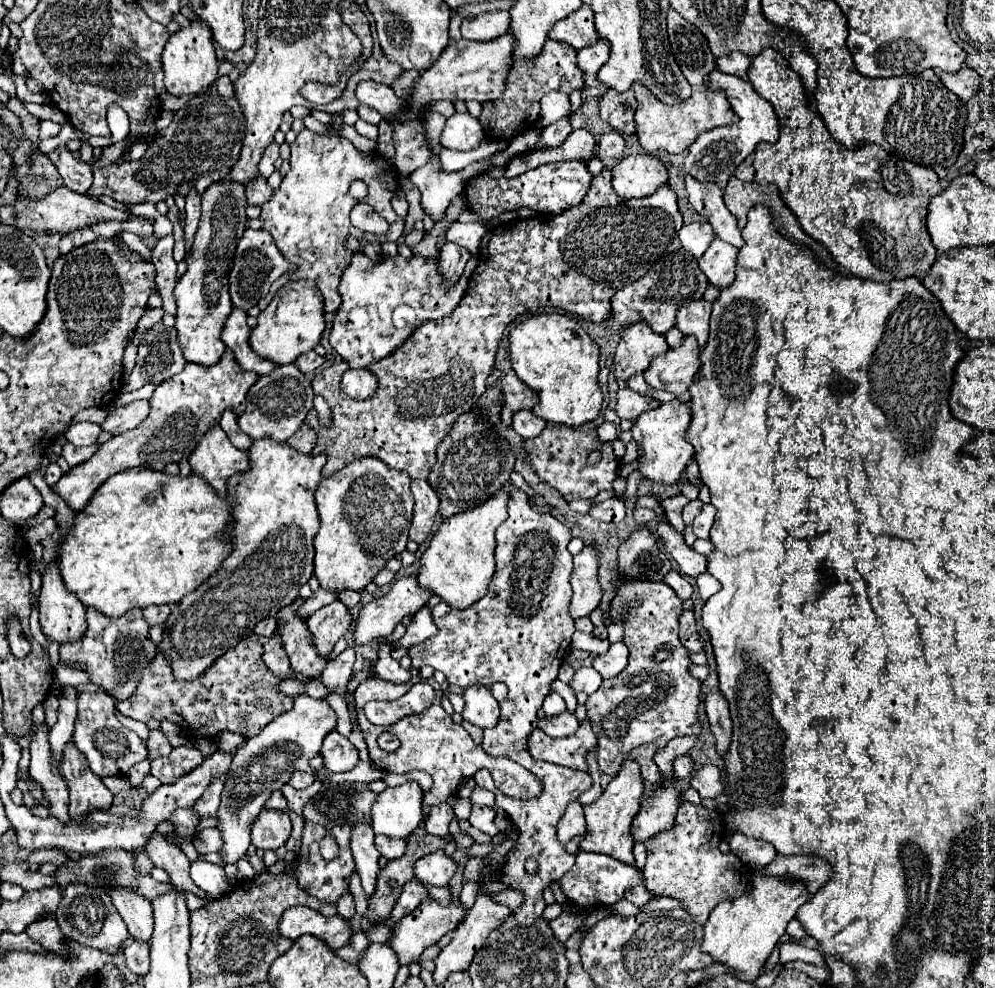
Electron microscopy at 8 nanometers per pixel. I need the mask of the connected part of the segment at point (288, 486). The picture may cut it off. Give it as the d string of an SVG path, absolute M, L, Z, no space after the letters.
M261 438L249 448L249 458L251 468L235 474L227 482L227 494L233 500L233 552L221 564L221 568L203 586L185 596L167 618L167 630L159 650L173 658L171 668L177 680L193 680L203 674L205 668L233 648L241 636L251 634L259 620L275 616L281 608L291 604L297 598L299 588L313 576L313 538L319 530L319 514L313 494L321 482L321 468L325 466L327 456L323 452L301 454L287 442Z

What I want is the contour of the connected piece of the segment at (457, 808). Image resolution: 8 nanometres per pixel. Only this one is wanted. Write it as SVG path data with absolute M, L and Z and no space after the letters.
M459 799L454 806L454 813L459 820L468 820L472 803L470 799Z

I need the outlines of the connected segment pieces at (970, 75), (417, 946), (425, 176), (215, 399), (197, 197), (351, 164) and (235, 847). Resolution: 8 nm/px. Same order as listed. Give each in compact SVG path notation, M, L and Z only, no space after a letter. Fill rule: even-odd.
M963 66L959 72L955 74L947 74L937 70L937 76L941 78L941 82L959 98L969 100L975 92L973 92L973 84L979 84L979 74L975 70L971 70L969 66Z
M451 894L451 902L447 906L443 906L441 902L437 902L435 898L425 898L411 914L407 914L401 922L397 922L393 926L393 942L389 944L397 956L399 956L399 962L401 964L411 964L413 960L417 960L421 956L421 952L435 944L443 934L449 934L457 928L457 924L463 920L465 916L465 906L457 900L457 896Z
M431 154L427 164L423 168L415 170L409 176L411 182L421 192L421 206L423 206L423 210L429 212L433 220L441 220L445 208L449 206L449 202L463 192L465 184L473 176L483 174L483 172L487 172L489 166L493 166L491 158L493 156L481 158L481 160L465 166L463 170L457 170L457 172L445 172L445 170L441 170L439 156Z
M229 348L213 366L189 362L181 374L175 374L173 378L157 386L151 396L151 414L141 426L107 440L89 460L71 468L53 486L53 492L59 494L73 512L79 512L89 504L97 488L117 472L137 466L165 470L167 462L179 462L181 458L189 458L193 446L197 446L197 442L201 440L201 434L205 434L209 426L219 424L223 410L233 408L237 414L243 414L245 394L257 382L257 378L259 374L249 374L241 370L241 366L237 366L233 350Z
M191 190L187 194L187 204L185 204L185 240L187 240L187 252L191 250L193 244L193 236L197 232L199 226L199 218L201 218L201 194L197 190Z
M303 128L297 134L297 140L291 144L289 162L291 170L285 174L281 186L273 192L271 200L263 204L263 228L273 236L283 258L297 266L297 270L283 280L313 278L317 282L317 288L323 292L325 312L335 312L341 304L341 294L337 286L353 254L343 248L345 236L351 234L357 238L367 238L369 242L385 242L397 240L403 232L403 220L393 212L389 202L393 192L399 188L397 170L391 170L389 162L383 160L379 154L359 152L349 140L341 138L335 132L317 134L307 128ZM353 180L365 180L369 196L363 202L369 202L369 206L377 208L379 216L391 224L387 236L361 232L349 222L349 212L357 204L357 200L349 196L349 184Z
M307 694L297 696L293 708L277 716L261 734L247 738L247 742L235 752L229 774L225 778L225 788L221 794L221 806L217 812L221 832L225 834L225 846L221 850L227 864L235 864L245 856L251 844L251 826L265 800L271 792L279 790L295 770L309 772L309 760L321 750L325 734L335 728L335 712L329 708L327 700L315 700Z

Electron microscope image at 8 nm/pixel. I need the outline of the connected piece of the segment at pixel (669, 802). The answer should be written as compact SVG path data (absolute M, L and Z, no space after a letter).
M675 786L657 788L651 798L641 806L641 812L631 824L633 842L645 842L647 838L665 832L673 826L677 808L681 804L681 792Z

